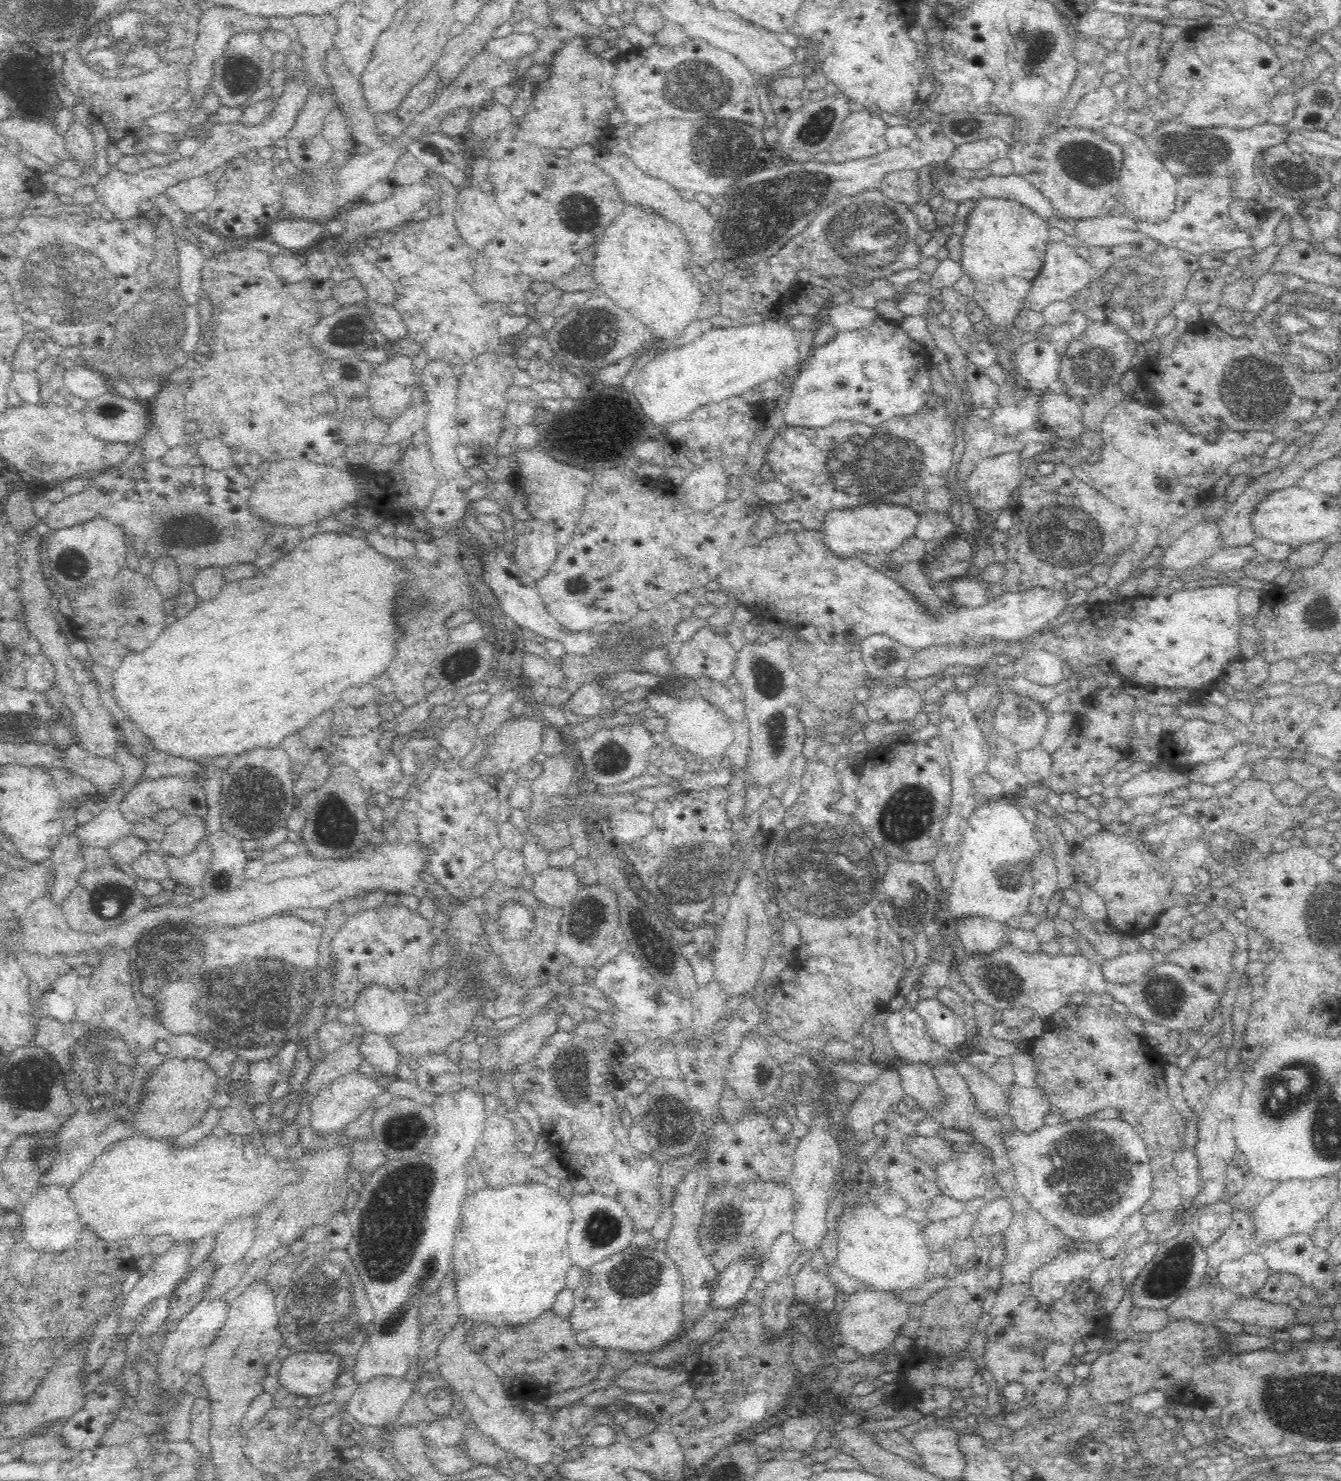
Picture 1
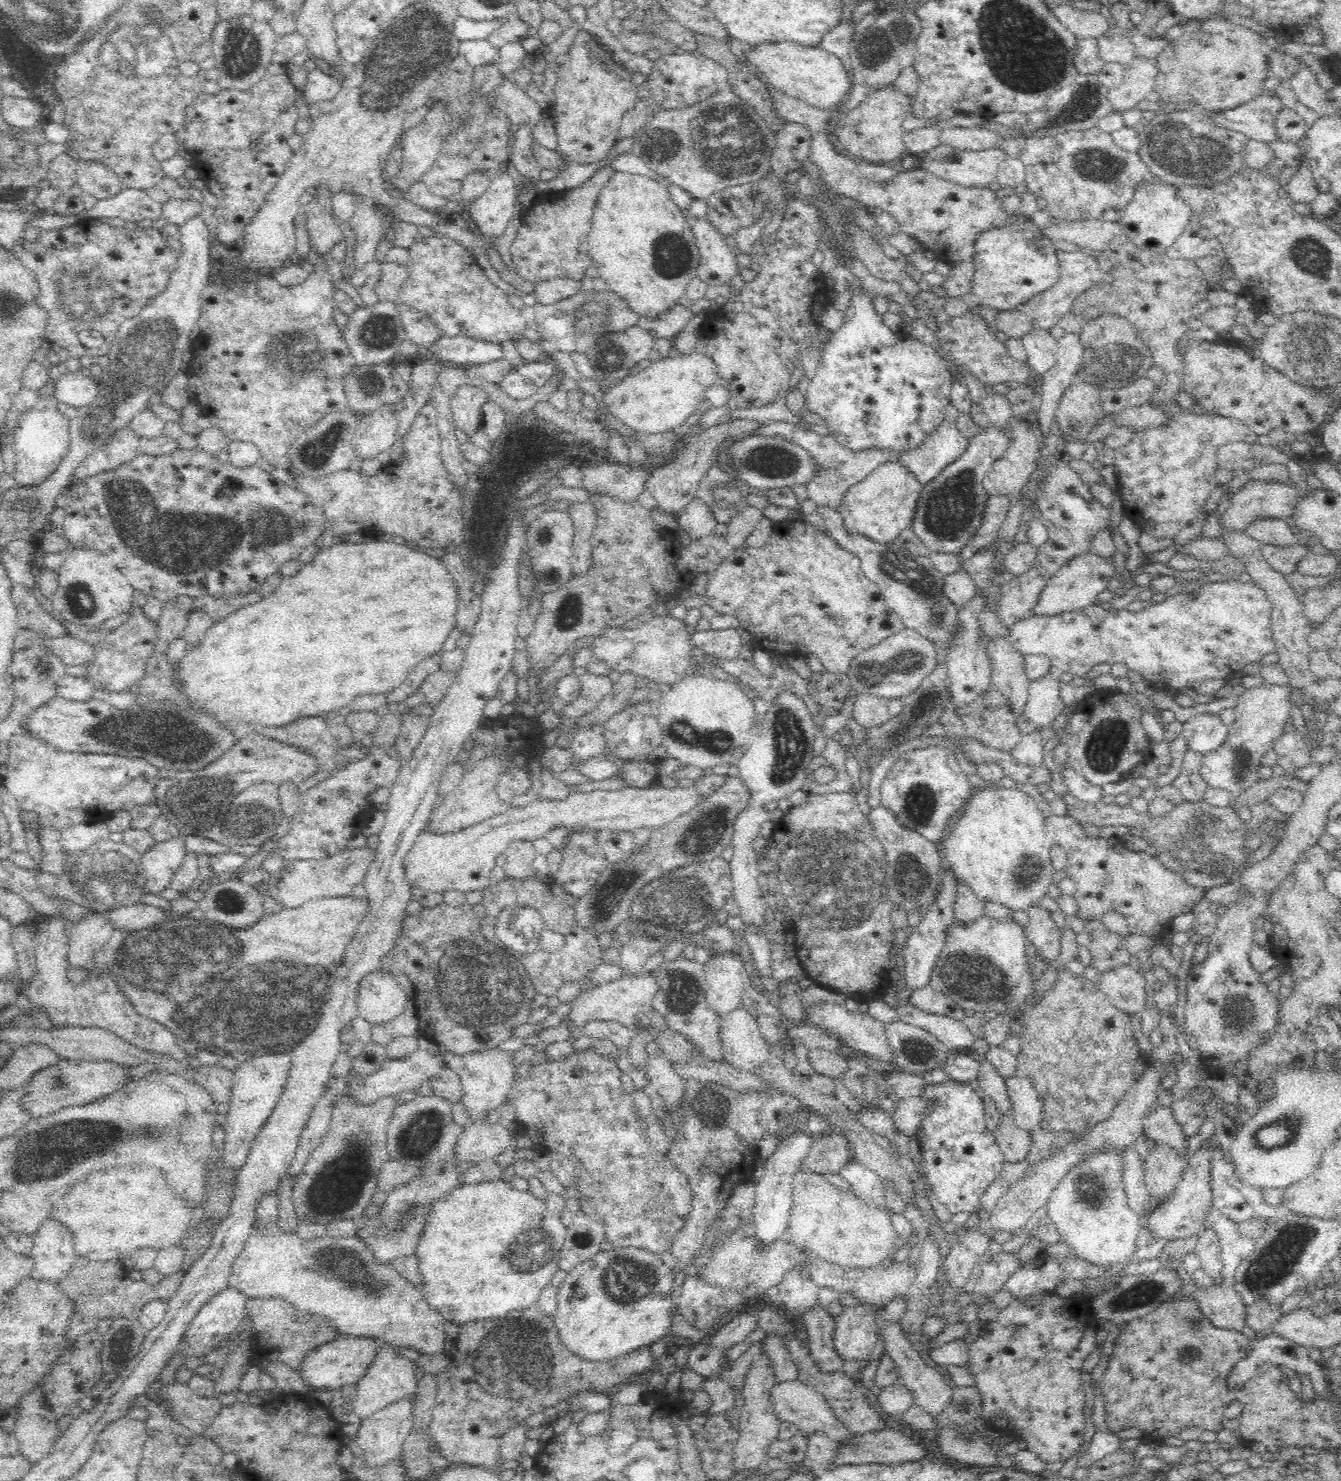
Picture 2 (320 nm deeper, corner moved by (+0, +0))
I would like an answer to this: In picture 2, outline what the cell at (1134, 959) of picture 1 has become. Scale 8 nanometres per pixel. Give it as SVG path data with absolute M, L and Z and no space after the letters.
M1130 964L1118 965L1100 973L1097 983L1114 1008L1120 1008L1128 1014L1141 1014L1147 1000L1144 975Z

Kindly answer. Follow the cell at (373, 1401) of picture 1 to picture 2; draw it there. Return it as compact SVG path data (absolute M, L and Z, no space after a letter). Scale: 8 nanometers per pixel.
M409 1397L398 1398L380 1408L377 1412L362 1419L354 1439L370 1465L382 1465L396 1459L403 1448L406 1438L413 1428L413 1406Z

